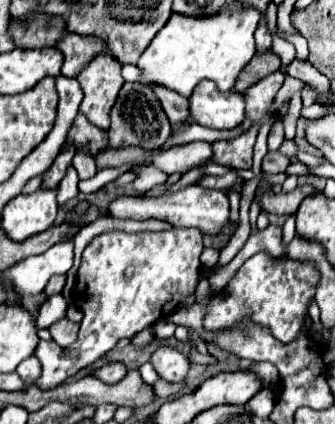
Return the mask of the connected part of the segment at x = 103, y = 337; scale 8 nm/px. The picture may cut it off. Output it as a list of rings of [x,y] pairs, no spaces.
[[[173,227],[159,233],[109,231],[97,235],[83,251],[73,289],[73,305],[83,311],[79,339],[67,349],[59,347],[53,340],[40,340],[37,357],[43,371],[33,385],[43,391],[61,385],[67,377],[73,377],[77,371],[109,353],[119,339],[131,339],[179,309],[183,299],[191,295],[199,283],[201,251],[203,243],[199,229]]]

